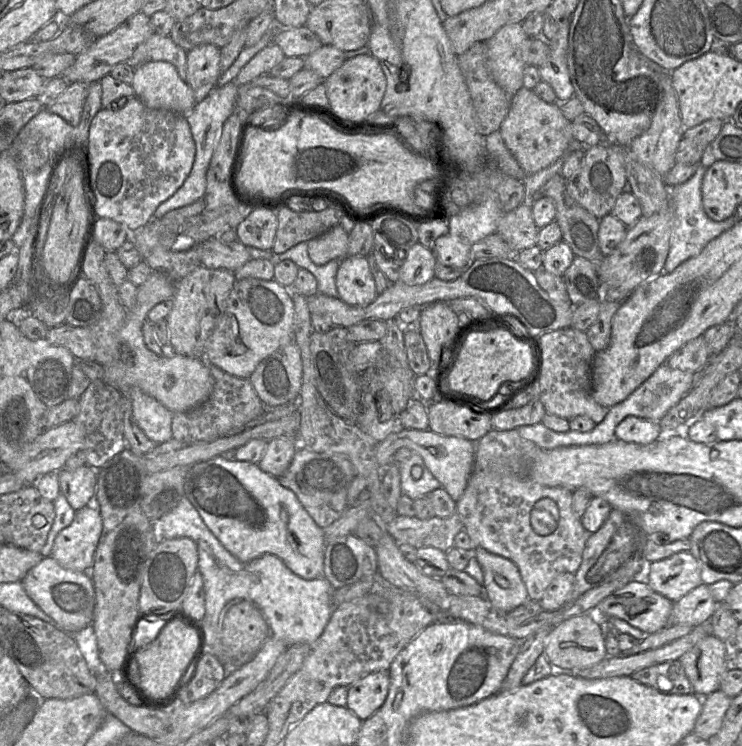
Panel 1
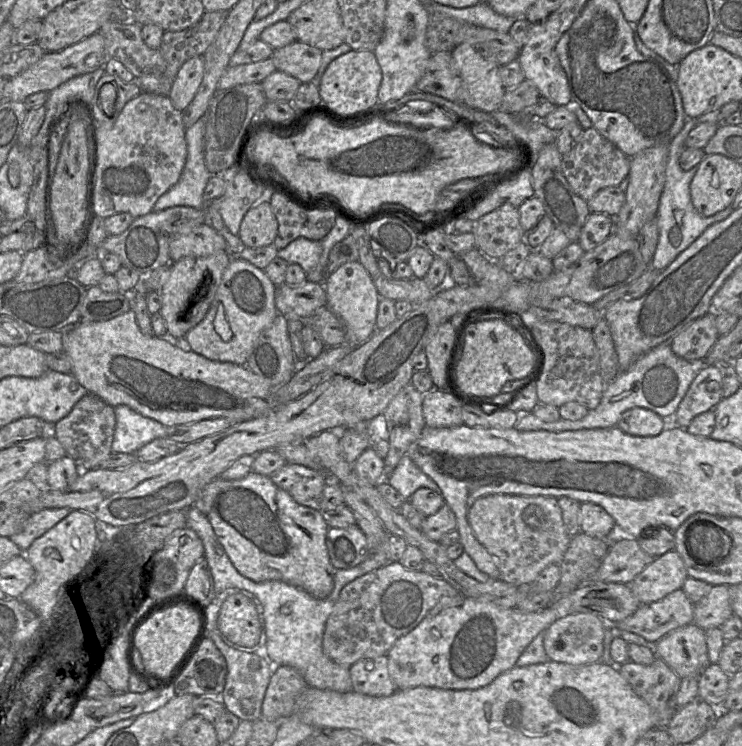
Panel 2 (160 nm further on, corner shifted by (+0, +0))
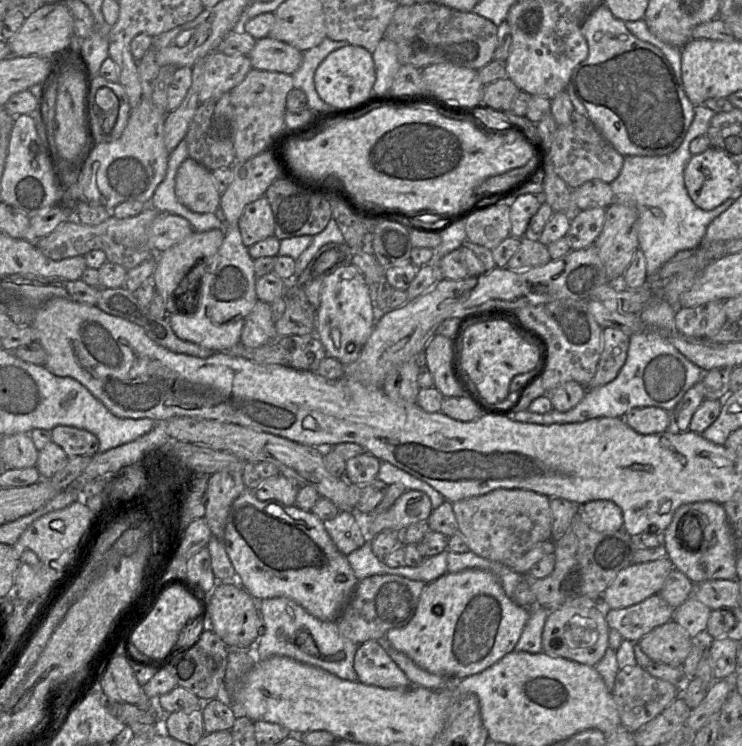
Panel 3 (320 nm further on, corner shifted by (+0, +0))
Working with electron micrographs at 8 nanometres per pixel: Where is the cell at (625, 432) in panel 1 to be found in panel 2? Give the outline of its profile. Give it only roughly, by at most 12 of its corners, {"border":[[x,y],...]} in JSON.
{"border":[[635,407],[617,426],[632,436],[657,436],[671,423]]}

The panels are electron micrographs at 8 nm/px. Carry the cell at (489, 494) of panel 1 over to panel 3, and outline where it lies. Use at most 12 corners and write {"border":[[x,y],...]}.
{"border":[[499,488],[454,502],[469,551],[508,567],[551,540],[550,498]]}

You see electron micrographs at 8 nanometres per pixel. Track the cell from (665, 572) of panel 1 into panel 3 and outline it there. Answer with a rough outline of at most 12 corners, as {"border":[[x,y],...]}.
{"border":[[668,557],[631,564],[600,596],[604,609],[658,594],[674,568]]}

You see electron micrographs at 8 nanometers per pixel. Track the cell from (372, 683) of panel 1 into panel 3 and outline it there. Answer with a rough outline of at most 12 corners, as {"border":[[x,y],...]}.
{"border":[[376,640],[358,646],[358,681],[387,689],[411,685]]}

